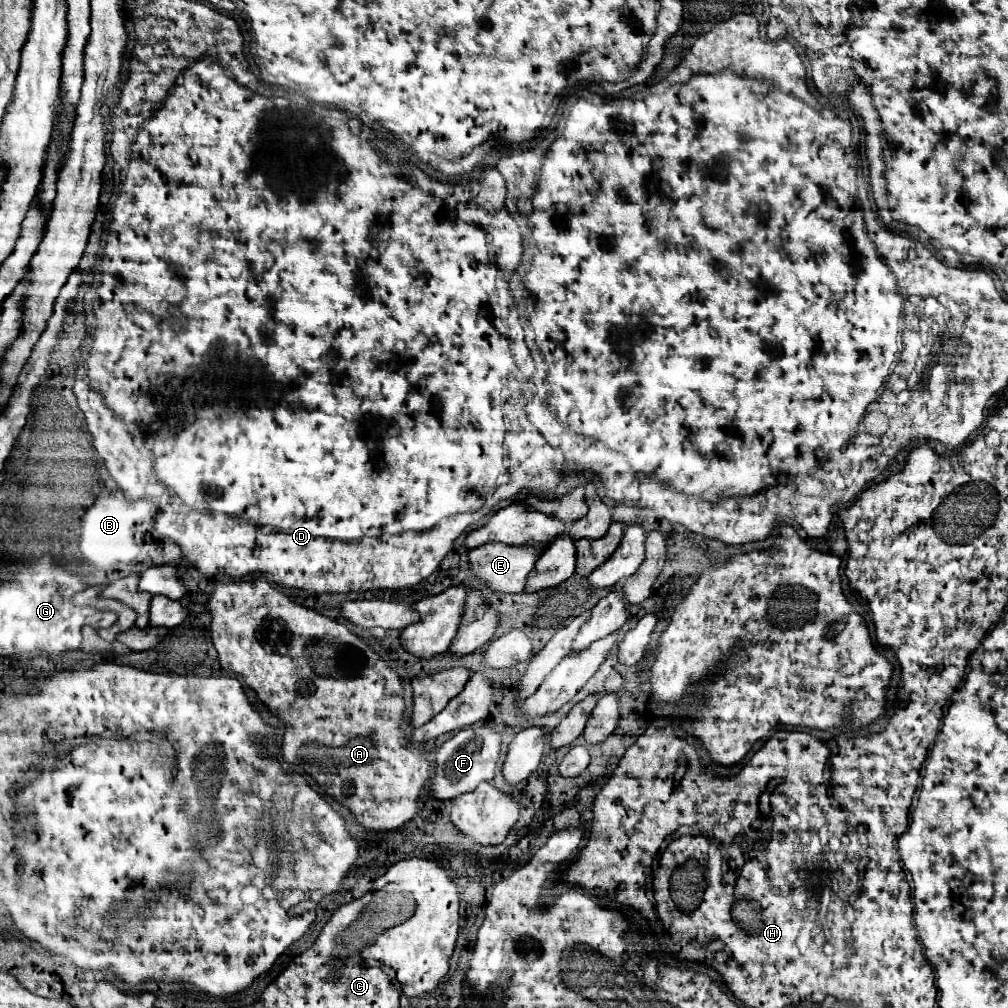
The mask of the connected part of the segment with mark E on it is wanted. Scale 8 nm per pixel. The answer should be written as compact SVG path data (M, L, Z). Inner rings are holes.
M485 543L469 551L471 569L481 581L485 581L497 593L521 593L527 585L529 573L535 569L541 551L531 545L505 545L505 543Z

